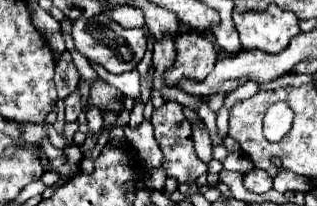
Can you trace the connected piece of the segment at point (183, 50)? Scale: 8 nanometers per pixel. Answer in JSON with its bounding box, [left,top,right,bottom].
[165,33,217,87]

